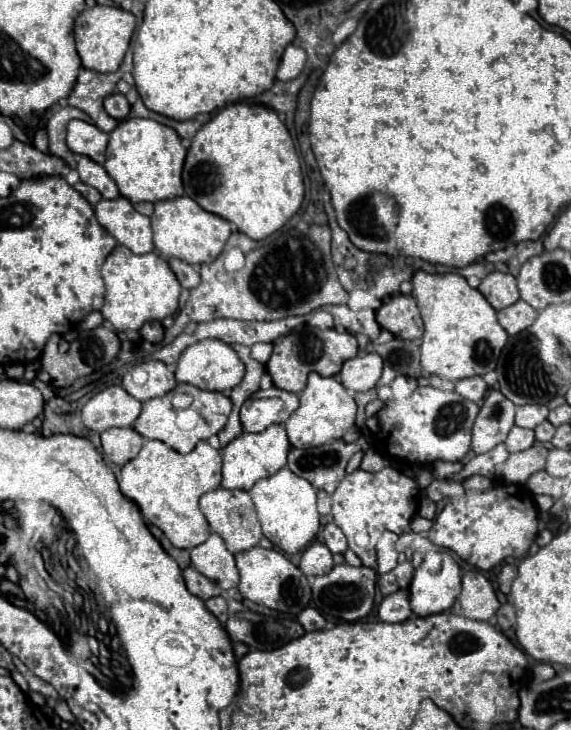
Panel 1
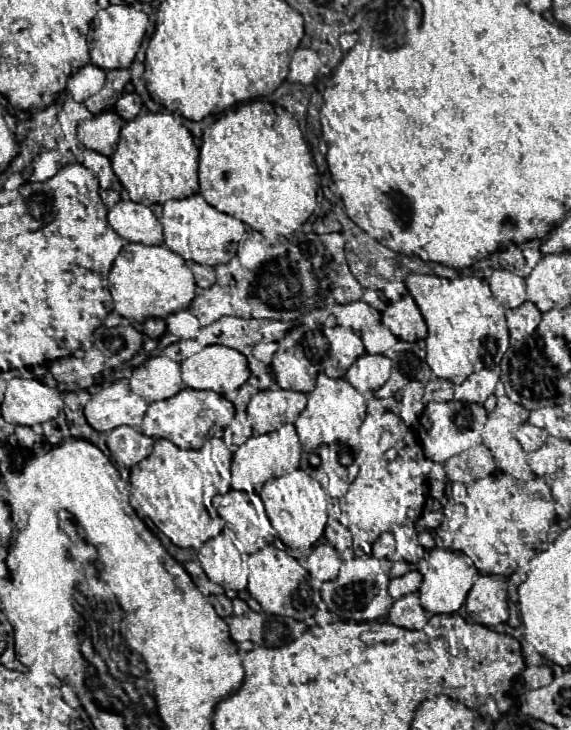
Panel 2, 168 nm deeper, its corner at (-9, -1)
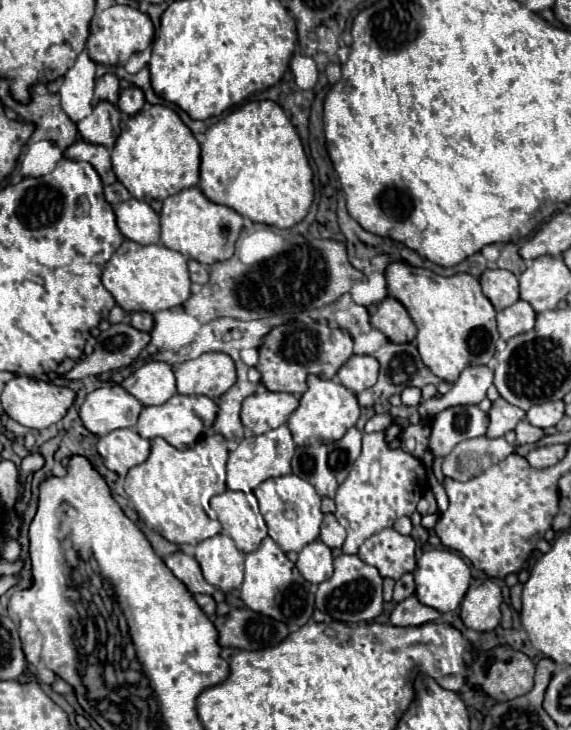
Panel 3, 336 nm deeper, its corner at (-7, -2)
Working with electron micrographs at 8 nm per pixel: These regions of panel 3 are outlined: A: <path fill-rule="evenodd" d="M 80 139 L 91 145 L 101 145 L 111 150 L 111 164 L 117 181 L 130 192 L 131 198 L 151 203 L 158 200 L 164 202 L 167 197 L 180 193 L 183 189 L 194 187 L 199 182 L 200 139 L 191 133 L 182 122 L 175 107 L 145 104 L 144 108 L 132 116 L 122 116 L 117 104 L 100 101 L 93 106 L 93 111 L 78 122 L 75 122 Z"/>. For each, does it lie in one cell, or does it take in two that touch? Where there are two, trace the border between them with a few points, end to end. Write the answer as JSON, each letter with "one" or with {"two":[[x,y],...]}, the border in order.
{"A":{"two":[[122,116],[120,118],[119,135],[112,149]]}}

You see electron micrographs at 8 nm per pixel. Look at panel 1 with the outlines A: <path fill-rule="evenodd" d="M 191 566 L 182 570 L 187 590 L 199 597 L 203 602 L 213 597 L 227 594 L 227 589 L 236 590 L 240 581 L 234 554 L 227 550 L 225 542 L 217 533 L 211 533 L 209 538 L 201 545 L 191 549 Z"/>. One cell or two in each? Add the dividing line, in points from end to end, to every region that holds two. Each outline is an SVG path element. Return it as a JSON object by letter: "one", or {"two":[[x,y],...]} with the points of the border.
{"A":{"two":[[191,566],[216,584],[223,594]]}}

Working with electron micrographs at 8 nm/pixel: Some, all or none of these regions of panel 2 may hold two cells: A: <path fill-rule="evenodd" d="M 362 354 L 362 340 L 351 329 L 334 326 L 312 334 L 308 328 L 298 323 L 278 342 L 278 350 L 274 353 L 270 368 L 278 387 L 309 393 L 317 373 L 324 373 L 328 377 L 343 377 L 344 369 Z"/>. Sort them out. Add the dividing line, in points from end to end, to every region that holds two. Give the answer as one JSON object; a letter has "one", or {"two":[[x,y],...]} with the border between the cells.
{"A":"one"}

